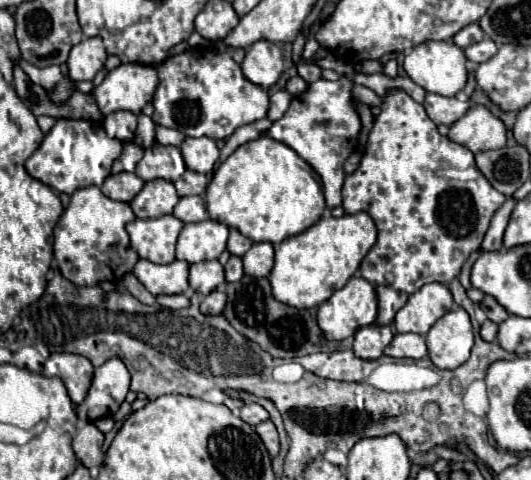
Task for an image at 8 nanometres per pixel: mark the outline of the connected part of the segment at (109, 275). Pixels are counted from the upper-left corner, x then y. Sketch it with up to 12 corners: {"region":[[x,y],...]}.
{"region":[[98,186],[80,188],[54,228],[74,284],[116,282],[138,262],[136,216]]}

